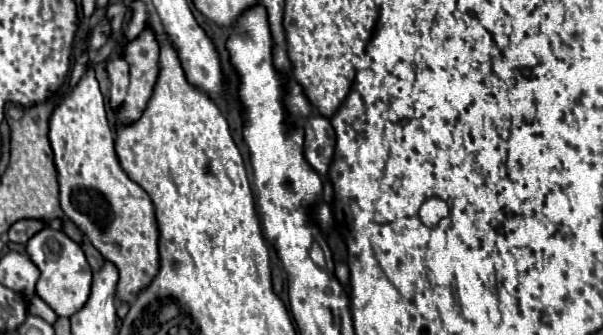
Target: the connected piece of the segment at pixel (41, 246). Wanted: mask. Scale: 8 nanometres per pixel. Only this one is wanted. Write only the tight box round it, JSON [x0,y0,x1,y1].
[25,227,91,317]

